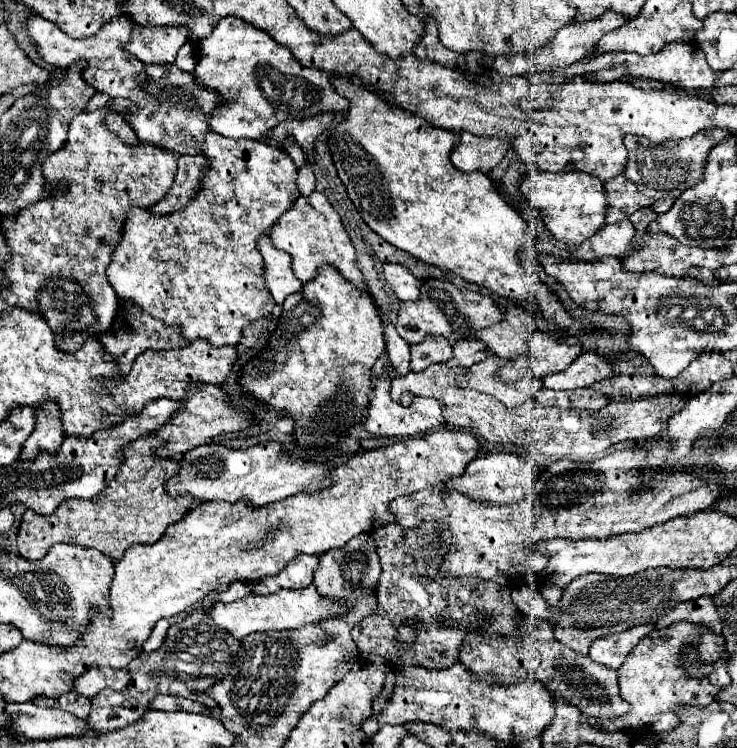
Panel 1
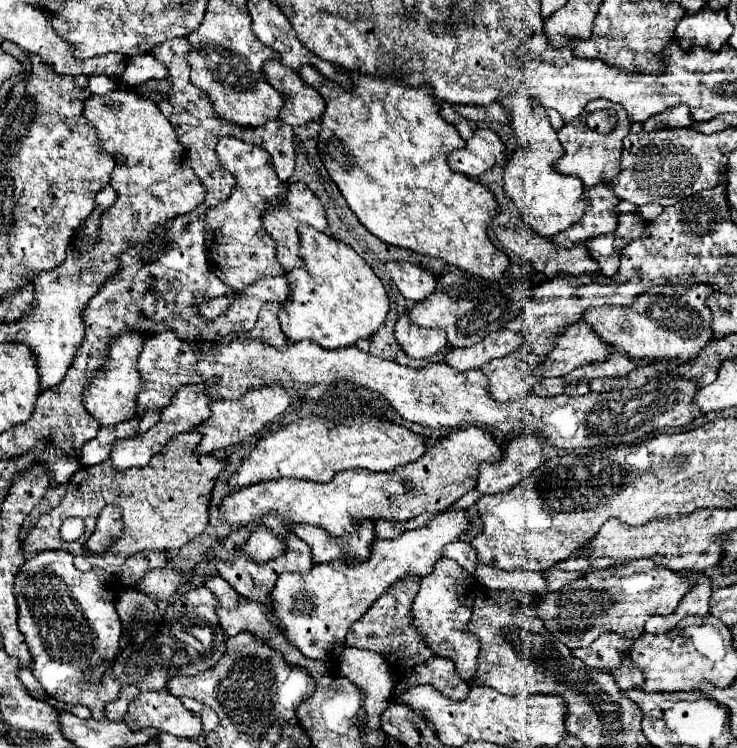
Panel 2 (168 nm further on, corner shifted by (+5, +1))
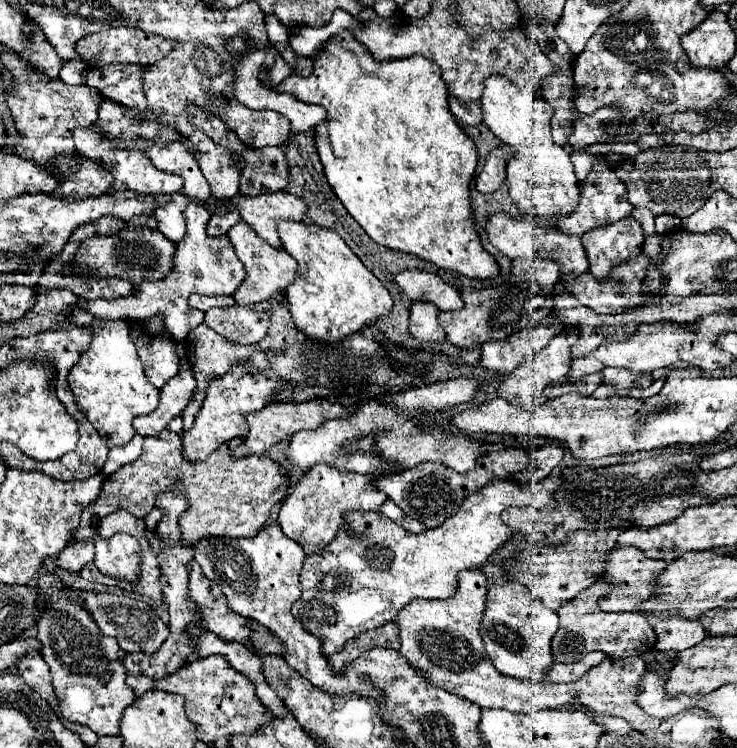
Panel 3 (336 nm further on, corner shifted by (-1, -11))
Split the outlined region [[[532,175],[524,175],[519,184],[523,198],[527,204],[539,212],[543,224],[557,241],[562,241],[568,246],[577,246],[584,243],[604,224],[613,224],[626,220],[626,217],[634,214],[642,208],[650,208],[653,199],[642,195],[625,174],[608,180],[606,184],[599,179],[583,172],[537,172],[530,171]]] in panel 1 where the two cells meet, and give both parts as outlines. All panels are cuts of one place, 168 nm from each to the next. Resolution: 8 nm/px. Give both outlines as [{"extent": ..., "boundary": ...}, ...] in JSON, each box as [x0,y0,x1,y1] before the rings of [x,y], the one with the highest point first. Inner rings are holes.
[{"extent":[519,171,607,246],"boundary":[[[530,171],[532,175],[524,175],[519,184],[523,198],[527,204],[539,212],[543,224],[557,241],[568,246],[577,246],[584,243],[598,229],[605,224],[607,213],[607,194],[605,184],[590,174],[583,172],[537,172]]]},{"extent":[605,174,653,224],"boundary":[[[625,174],[608,180],[605,184],[607,194],[607,213],[605,213],[605,224],[613,224],[626,220],[626,217],[634,214],[642,208],[650,208],[653,199],[642,195],[628,179]]]}]

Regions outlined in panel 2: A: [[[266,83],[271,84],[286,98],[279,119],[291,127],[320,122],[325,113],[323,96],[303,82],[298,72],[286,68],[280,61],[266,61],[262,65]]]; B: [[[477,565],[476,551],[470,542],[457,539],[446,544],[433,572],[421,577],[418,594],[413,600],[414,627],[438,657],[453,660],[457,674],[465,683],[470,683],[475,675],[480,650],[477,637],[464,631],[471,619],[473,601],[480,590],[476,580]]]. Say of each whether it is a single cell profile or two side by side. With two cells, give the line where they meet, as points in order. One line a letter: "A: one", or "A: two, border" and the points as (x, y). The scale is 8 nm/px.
A: one
B: two, border (442, 558), (451, 558), (475, 580)

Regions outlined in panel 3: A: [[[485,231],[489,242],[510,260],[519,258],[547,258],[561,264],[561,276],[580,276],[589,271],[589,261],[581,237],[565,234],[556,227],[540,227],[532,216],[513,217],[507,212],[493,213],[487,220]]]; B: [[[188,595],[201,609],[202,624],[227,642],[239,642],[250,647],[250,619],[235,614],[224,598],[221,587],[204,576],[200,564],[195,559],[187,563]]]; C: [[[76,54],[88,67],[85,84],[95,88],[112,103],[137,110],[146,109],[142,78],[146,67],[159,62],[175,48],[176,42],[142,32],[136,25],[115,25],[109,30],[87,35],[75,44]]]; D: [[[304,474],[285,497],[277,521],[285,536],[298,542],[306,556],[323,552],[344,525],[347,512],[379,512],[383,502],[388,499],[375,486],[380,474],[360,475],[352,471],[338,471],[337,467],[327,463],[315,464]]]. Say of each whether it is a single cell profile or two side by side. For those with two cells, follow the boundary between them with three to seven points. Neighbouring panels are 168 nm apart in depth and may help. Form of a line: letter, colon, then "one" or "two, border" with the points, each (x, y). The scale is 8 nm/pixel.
A: one
B: one
C: two, border (145, 67), (132, 63), (106, 63), (88, 69)
D: one

